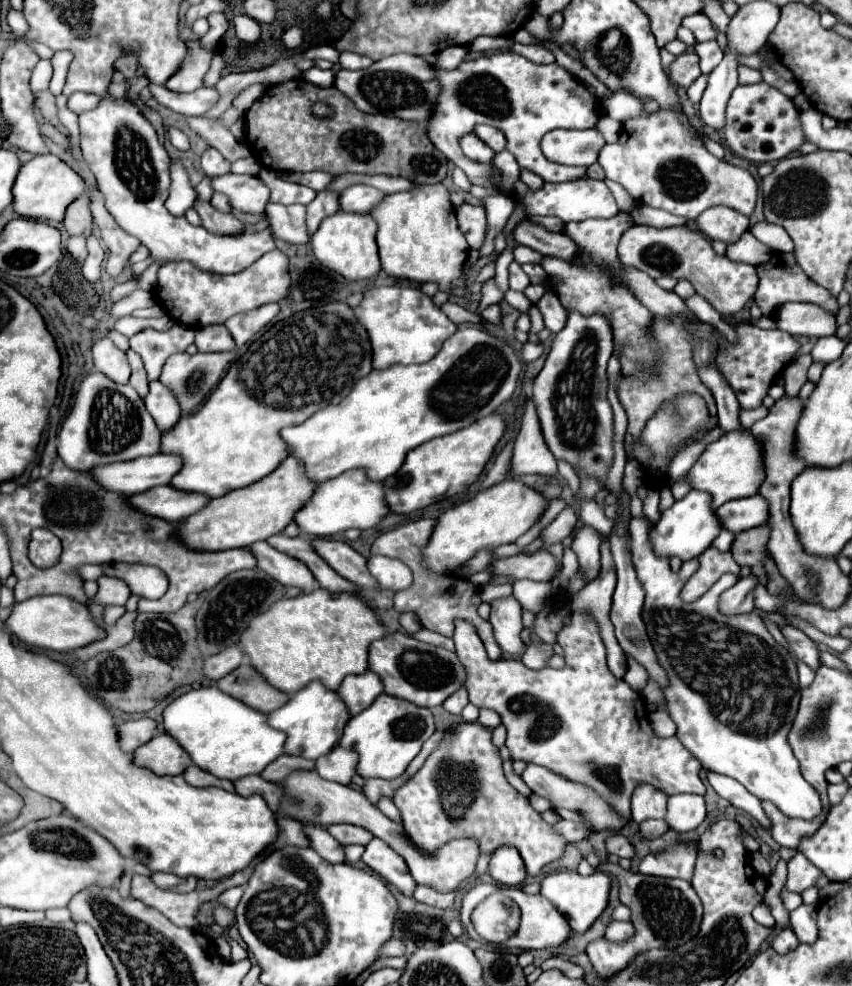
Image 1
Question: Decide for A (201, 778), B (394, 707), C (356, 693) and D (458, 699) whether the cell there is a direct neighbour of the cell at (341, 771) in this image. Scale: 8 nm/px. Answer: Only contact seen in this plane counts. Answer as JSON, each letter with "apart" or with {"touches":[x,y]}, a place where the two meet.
{"A":"apart","B":{"touches":[352,751]},"C":"apart","D":"apart"}

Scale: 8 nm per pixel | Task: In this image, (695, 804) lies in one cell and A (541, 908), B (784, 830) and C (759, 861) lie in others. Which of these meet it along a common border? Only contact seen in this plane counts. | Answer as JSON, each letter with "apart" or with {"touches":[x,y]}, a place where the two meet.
{"A":"apart","B":"apart","C":"apart"}

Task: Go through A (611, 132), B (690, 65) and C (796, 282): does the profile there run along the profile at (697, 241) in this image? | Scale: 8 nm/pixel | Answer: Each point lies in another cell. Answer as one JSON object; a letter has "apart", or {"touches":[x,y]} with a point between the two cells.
{"A":"apart","B":"apart","C":{"touches":[758,283]}}

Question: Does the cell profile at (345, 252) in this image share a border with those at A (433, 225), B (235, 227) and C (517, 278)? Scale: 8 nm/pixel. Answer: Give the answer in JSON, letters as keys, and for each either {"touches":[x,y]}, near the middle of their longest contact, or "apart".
{"A":{"touches":[376,242]},"B":"apart","C":"apart"}

